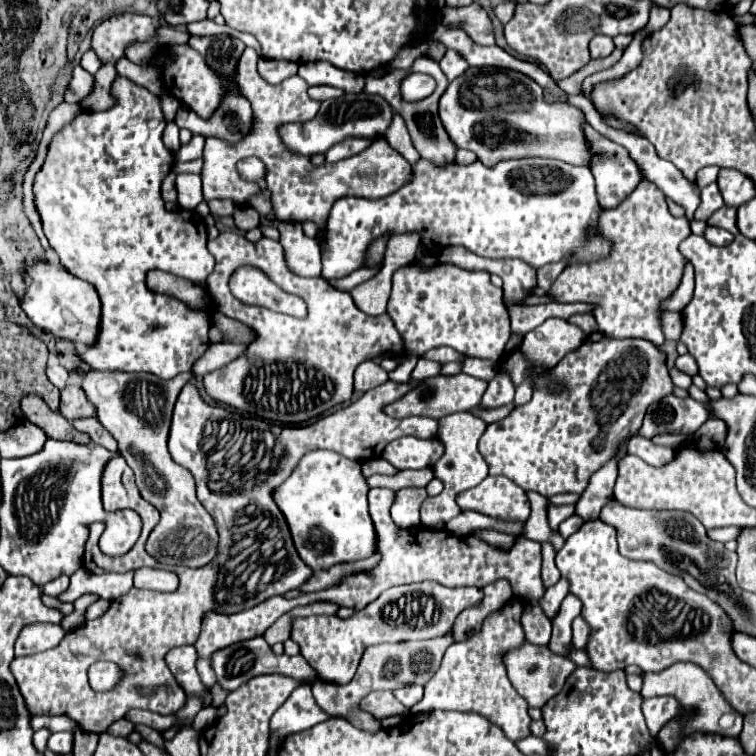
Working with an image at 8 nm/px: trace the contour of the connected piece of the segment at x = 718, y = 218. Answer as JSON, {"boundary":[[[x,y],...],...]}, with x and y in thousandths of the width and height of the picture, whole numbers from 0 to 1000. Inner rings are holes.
{"boundary":[[[967,272],[951,275],[946,283],[940,283],[940,288],[935,291],[935,296],[948,299],[948,302],[959,302],[959,304],[964,304],[970,312],[978,312],[978,302],[975,302],[975,278],[967,275]]]}

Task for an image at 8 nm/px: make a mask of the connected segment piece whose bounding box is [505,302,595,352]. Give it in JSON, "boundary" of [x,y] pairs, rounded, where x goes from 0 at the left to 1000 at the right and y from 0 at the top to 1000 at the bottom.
{"boundary":[[[729,399],[729,402],[713,402],[713,405],[676,405],[673,418],[676,418],[676,447],[671,452],[671,463],[684,463],[689,458],[689,450],[697,439],[710,434],[716,426],[721,426],[729,418],[737,421],[753,421],[758,415],[784,415],[787,405],[784,402],[769,402],[769,399]]]}

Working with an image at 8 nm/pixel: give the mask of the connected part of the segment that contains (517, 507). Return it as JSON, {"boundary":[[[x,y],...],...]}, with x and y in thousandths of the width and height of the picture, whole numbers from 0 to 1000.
{"boundary":[[[644,630],[634,643],[610,651],[607,669],[665,690],[697,690],[702,677],[694,651],[668,630]]]}

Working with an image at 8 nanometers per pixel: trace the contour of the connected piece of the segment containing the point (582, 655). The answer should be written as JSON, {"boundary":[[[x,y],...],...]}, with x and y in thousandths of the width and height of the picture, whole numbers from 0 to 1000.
{"boundary":[[[759,854],[755,856],[751,870],[757,873],[763,881],[776,881],[782,882],[782,877],[776,864],[761,857]]]}

